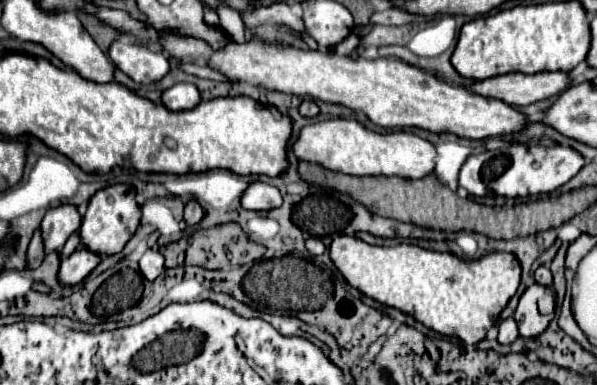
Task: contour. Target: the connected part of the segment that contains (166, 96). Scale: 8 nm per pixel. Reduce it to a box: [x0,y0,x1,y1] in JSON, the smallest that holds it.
[163,83,201,111]

